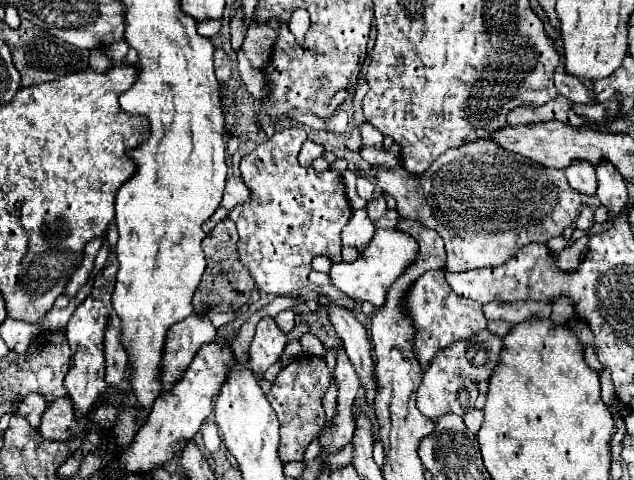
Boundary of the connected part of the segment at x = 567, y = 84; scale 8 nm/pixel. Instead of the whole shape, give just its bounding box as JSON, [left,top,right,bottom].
[555,66,595,104]

